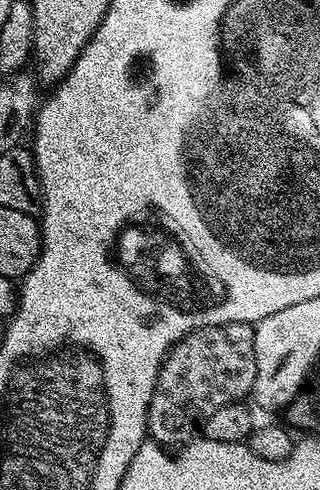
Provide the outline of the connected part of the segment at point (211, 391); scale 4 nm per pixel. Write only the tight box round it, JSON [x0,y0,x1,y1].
[146,323,256,447]

